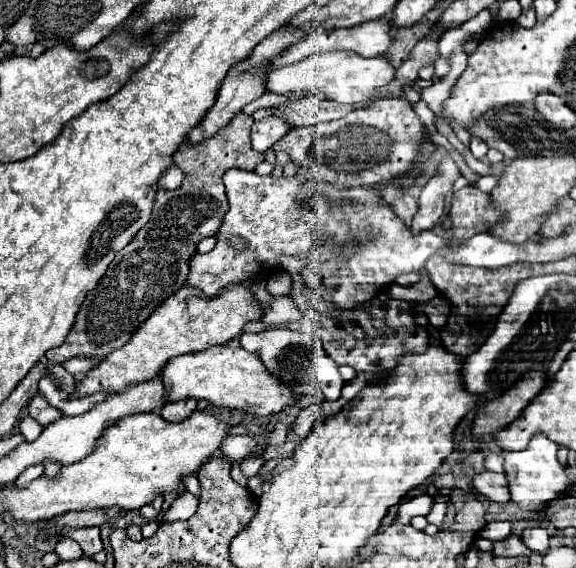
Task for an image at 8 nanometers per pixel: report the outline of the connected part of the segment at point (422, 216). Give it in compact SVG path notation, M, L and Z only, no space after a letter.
M448 154L438 164L438 172L422 188L422 194L420 194L420 200L418 200L420 208L418 208L416 218L412 222L414 234L418 234L422 230L430 230L438 224L438 220L444 214L444 198L458 178L460 178L460 170L458 170L454 158Z

